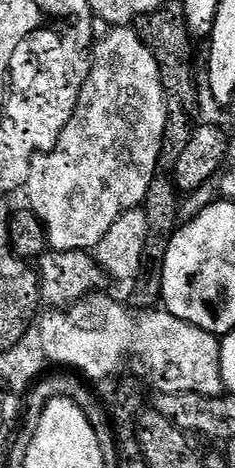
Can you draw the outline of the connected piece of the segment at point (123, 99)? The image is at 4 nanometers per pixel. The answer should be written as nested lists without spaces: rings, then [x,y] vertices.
[[[120,25],[109,31],[112,32],[91,49],[92,68],[81,87],[77,108],[66,129],[62,129],[58,143],[52,151],[34,156],[30,165],[27,206],[42,221],[53,251],[91,252],[98,241],[110,233],[110,225],[114,225],[122,213],[135,211],[143,204],[160,167],[166,105],[158,61],[154,61],[154,53],[146,49],[131,26]]]

